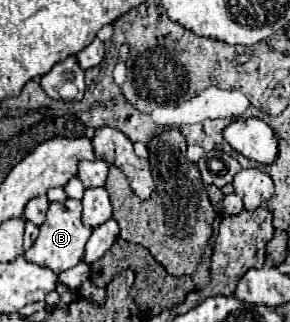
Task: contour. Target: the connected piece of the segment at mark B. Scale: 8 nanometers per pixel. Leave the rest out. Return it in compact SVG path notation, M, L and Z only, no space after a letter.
M68 198L66 202L52 202L48 208L48 214L46 214L46 222L40 226L40 234L34 240L32 248L26 250L24 258L38 266L46 264L46 268L50 268L56 274L60 274L68 268L74 268L78 262L82 262L84 246L92 234L92 228L82 224L80 214L82 214L82 204L78 200Z

